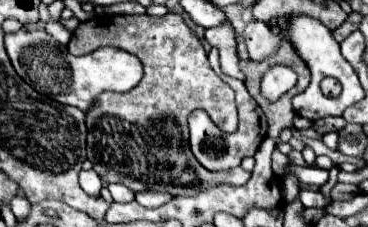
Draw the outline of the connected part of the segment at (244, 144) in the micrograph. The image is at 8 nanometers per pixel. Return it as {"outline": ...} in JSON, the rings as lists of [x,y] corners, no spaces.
{"outline":[[[212,48],[210,50],[210,66],[214,68],[214,72],[228,84],[232,86],[232,90],[236,92],[236,104],[238,104],[238,116],[240,116],[240,126],[236,132],[232,134],[226,134],[222,132],[206,112],[202,110],[196,110],[188,116],[188,126],[190,126],[190,148],[192,148],[192,154],[196,156],[196,160],[206,168],[206,170],[230,170],[234,166],[240,166],[242,158],[246,156],[254,156],[260,142],[266,138],[266,130],[268,130],[268,124],[266,124],[266,118],[260,110],[260,106],[256,104],[256,100],[248,94],[244,82],[236,80],[236,78],[230,78],[226,76],[222,70],[220,70],[220,60],[218,60],[218,50]]]}

